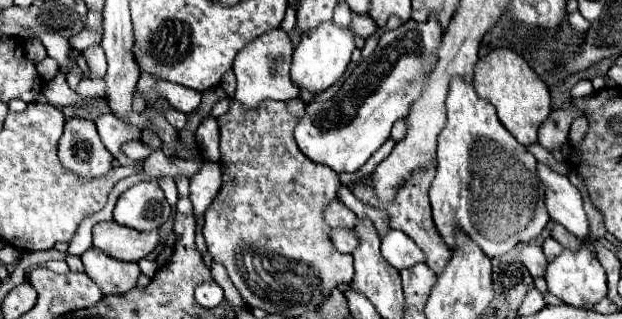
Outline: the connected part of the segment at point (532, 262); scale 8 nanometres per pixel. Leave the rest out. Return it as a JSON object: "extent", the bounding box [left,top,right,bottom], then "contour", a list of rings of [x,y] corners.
{"extent":[521,245,547,277],"contour":[[[527,245],[527,247],[523,247],[523,251],[521,251],[521,261],[525,263],[525,267],[529,269],[529,273],[531,273],[533,277],[543,277],[543,275],[545,275],[547,259],[545,259],[541,247],[537,247],[537,245]]]}

